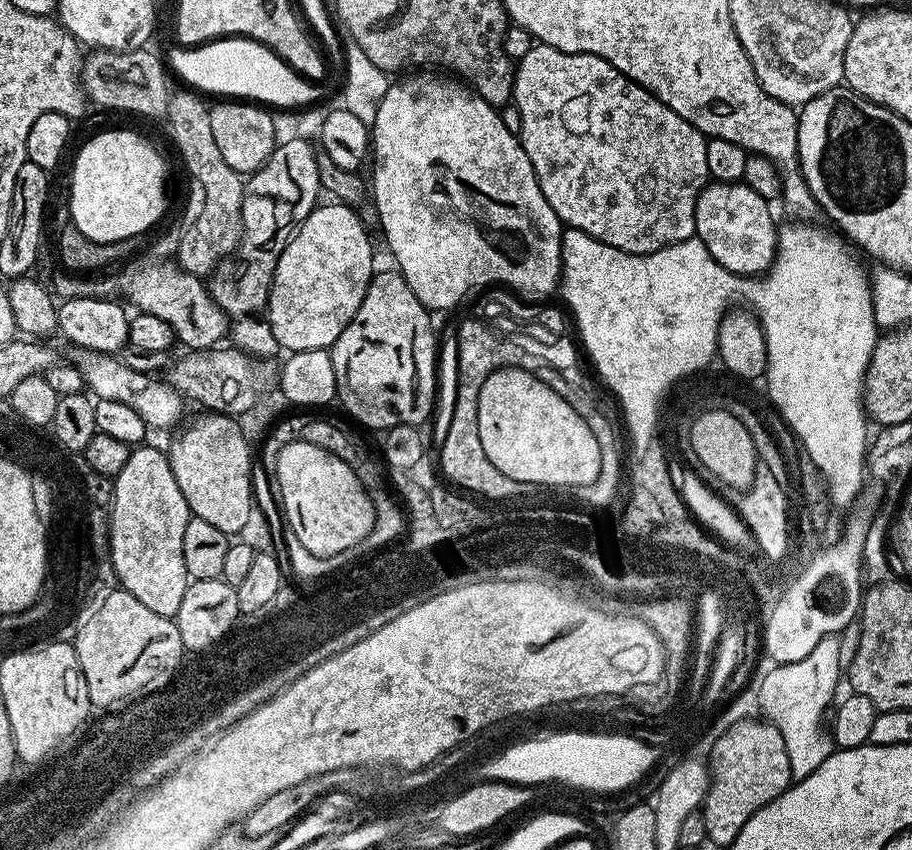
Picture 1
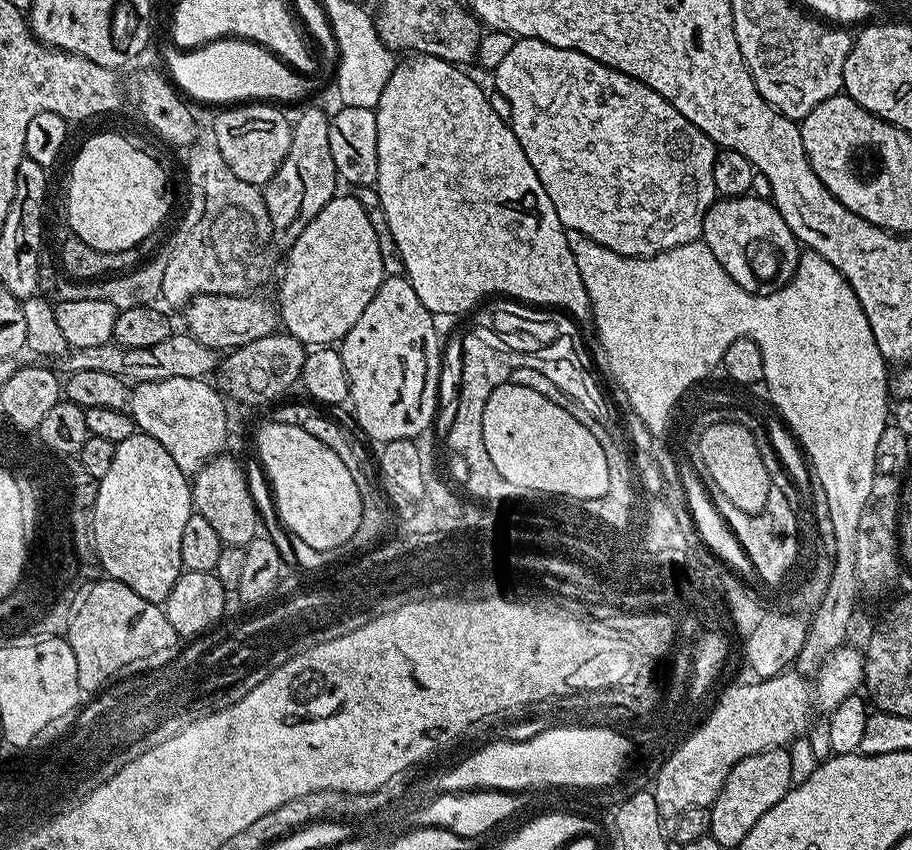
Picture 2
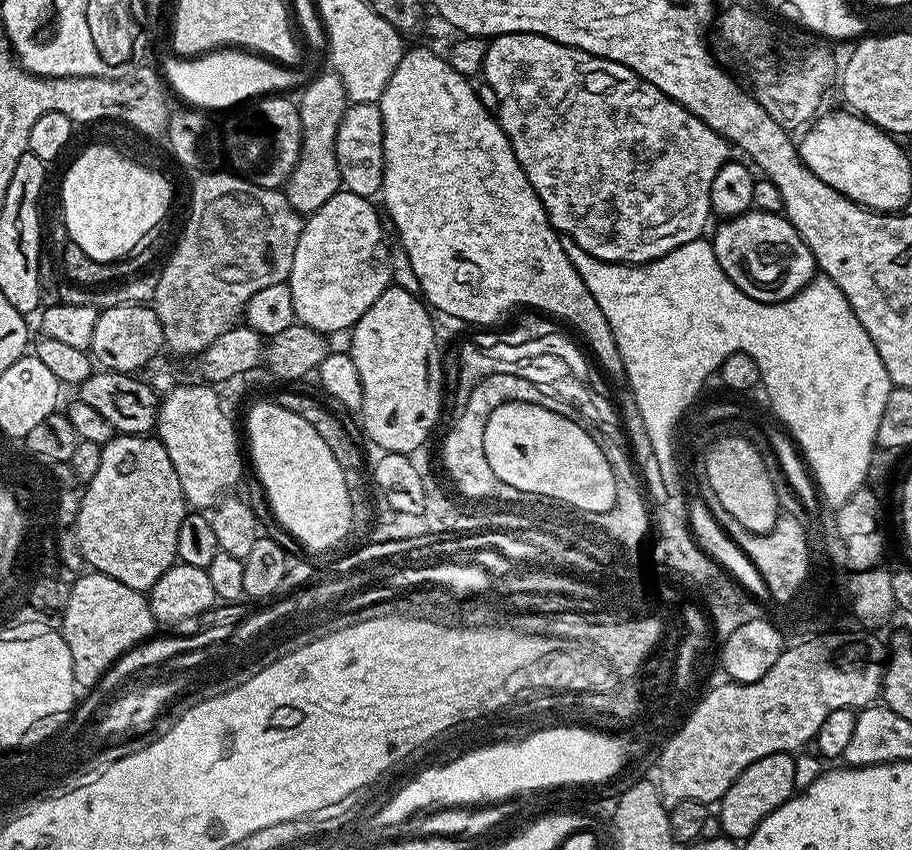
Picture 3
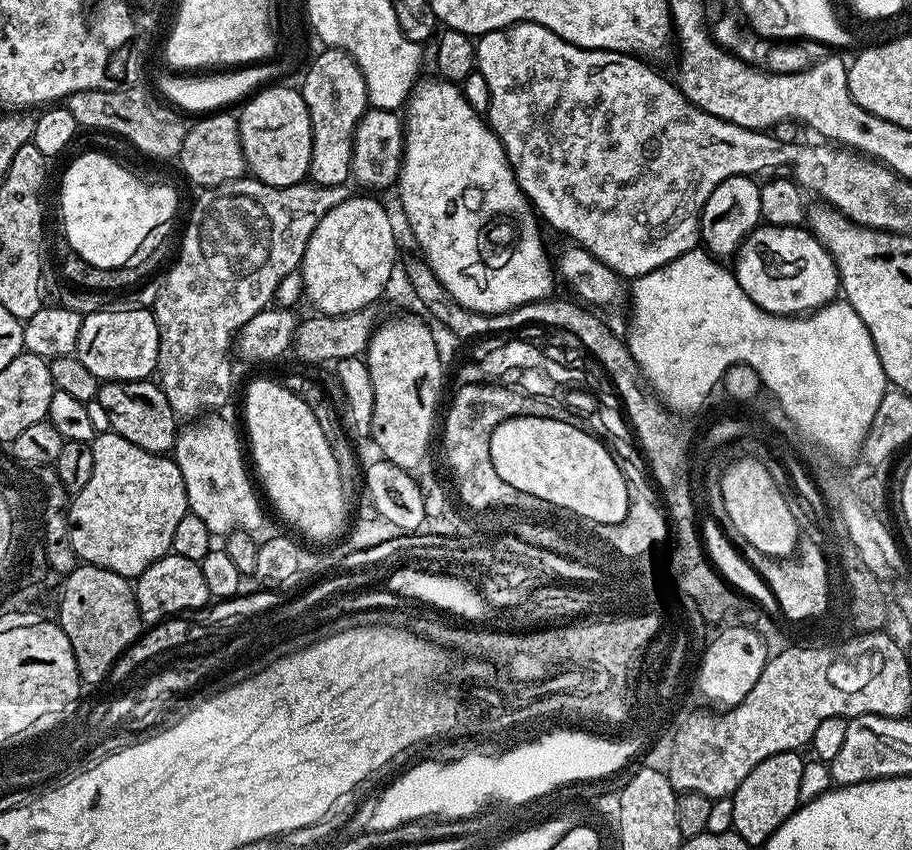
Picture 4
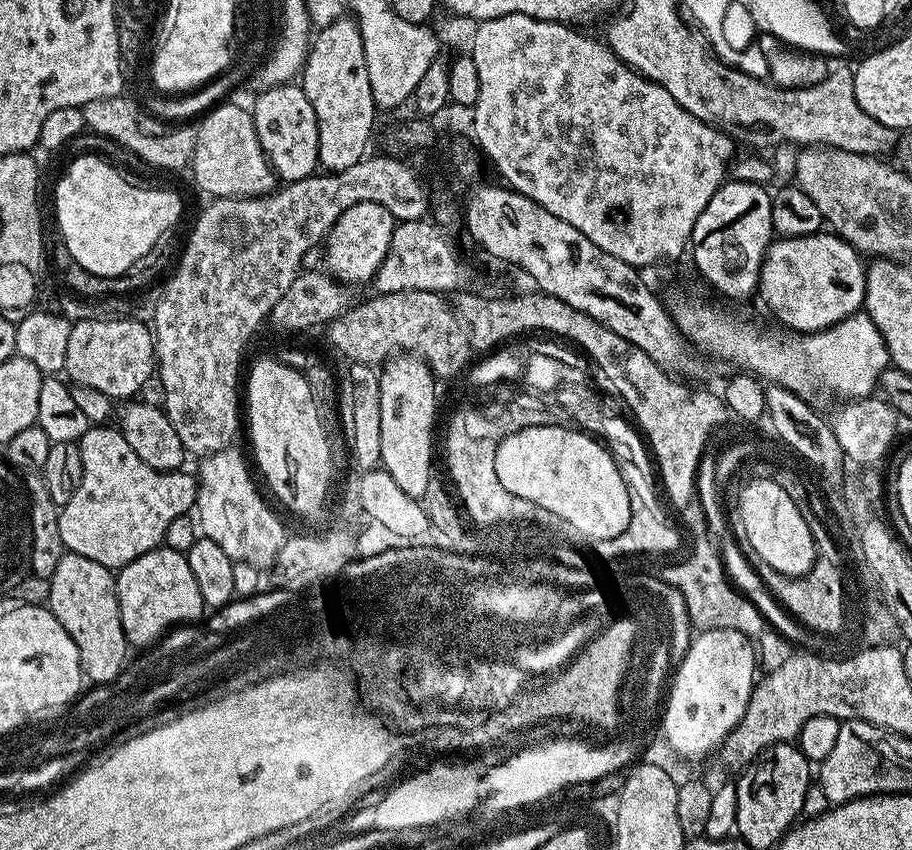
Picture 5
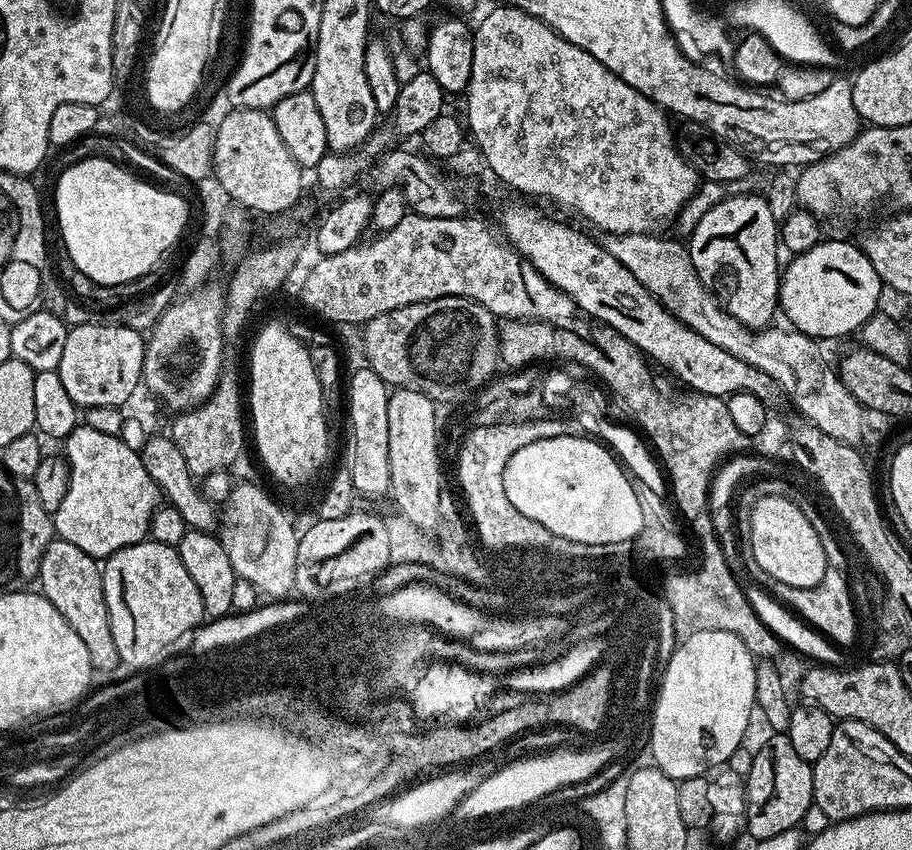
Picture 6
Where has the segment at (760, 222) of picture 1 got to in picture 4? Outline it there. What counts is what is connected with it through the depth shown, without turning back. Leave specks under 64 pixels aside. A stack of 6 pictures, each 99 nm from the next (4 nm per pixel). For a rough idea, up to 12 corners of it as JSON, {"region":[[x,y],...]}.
{"region":[[761,223],[734,257],[762,310],[837,299],[840,275],[807,227]]}

